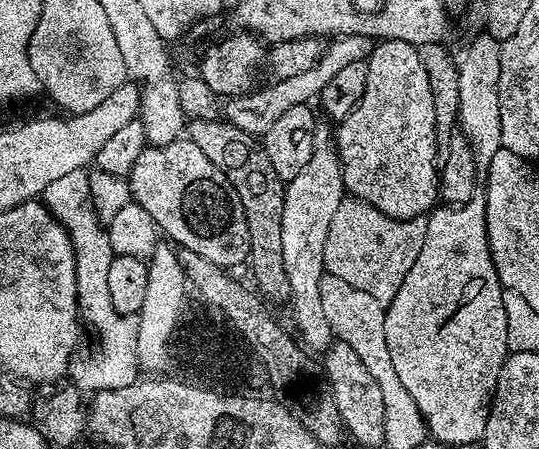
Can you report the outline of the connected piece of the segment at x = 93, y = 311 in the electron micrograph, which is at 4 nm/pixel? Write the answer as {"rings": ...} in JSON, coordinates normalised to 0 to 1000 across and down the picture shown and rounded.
{"rings":[[[135,379],[100,403],[82,428],[82,450],[134,537],[143,595],[143,657],[147,699],[154,717],[178,737],[182,800],[163,802],[137,846],[139,860],[156,875],[174,871],[221,871],[258,851],[263,824],[258,813],[258,759],[254,726],[232,704],[213,695],[202,659],[202,597],[212,579],[212,557],[191,490],[182,481],[169,434],[165,388]]]}

